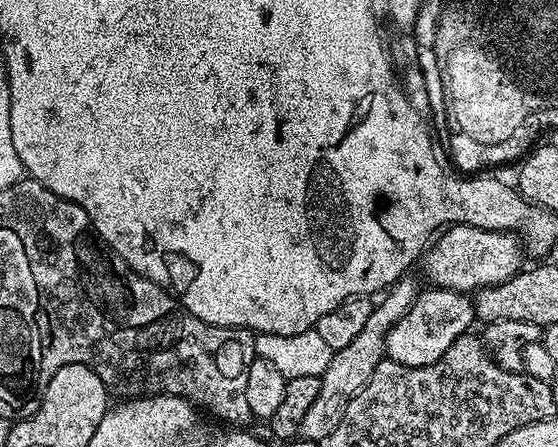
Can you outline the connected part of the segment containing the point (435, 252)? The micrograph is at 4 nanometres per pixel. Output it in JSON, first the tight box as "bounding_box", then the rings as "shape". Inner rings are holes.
{"bounding_box":[421,225,525,294],"shape":[[[472,225],[444,228],[432,240],[421,258],[423,273],[436,289],[452,289],[454,293],[470,294],[477,289],[505,283],[524,268],[525,249],[514,233],[502,233]]]}

